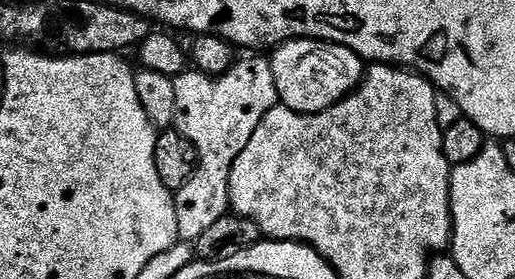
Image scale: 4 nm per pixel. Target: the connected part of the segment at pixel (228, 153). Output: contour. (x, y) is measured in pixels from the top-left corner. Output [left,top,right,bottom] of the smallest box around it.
[173,56,279,244]

